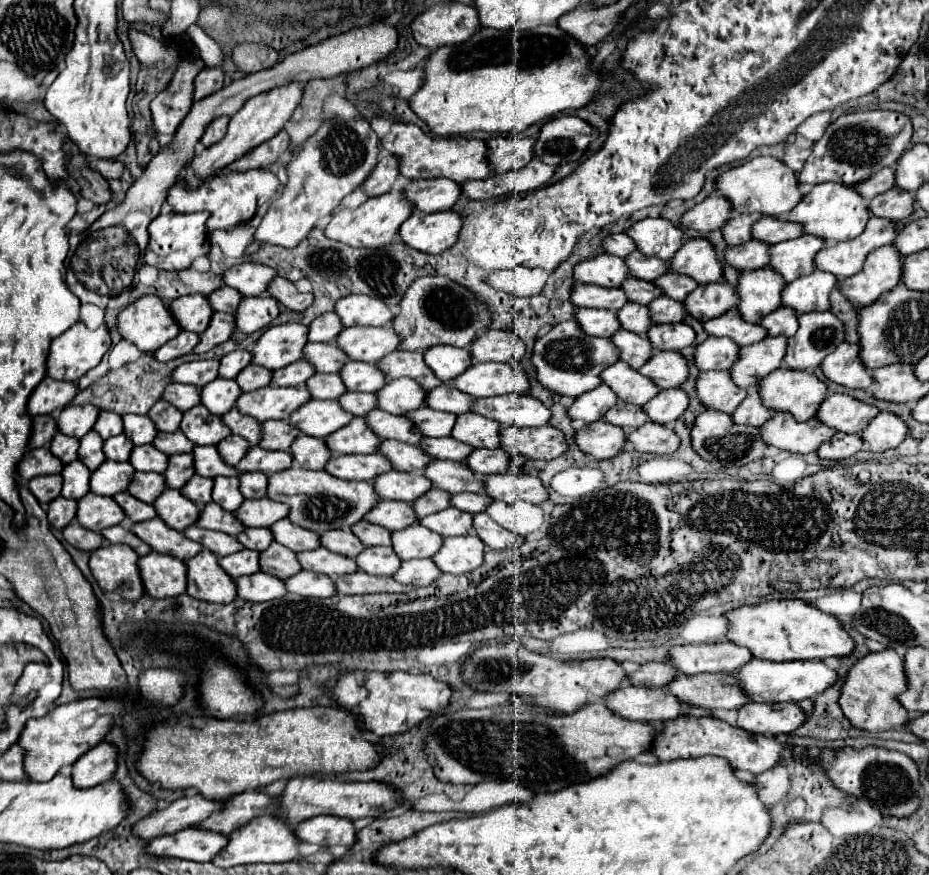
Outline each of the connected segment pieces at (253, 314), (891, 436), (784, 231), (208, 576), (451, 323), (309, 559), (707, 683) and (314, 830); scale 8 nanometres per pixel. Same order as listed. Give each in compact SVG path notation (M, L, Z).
M244 297L238 305L238 331L250 335L266 329L280 315L280 303L274 297Z
M882 411L868 429L862 433L862 439L870 445L872 451L886 451L890 447L898 447L908 433L908 425L894 413Z
M764 215L758 223L754 223L754 229L752 229L754 239L770 243L770 245L800 237L802 233L804 233L802 225L792 223L792 221L784 221L778 217L768 217L768 215Z
M202 551L188 563L188 589L190 597L208 603L230 603L236 599L236 581L220 569L218 557L210 551Z
M440 275L420 277L402 297L400 313L394 317L392 327L402 337L400 349L404 351L426 351L434 345L472 347L472 343L492 327L492 313L486 301L468 287Z
M318 547L314 551L302 551L302 553L298 553L298 559L302 561L302 569L324 573L330 577L358 571L358 563L354 559L342 557L342 555L332 553L324 547Z
M676 673L664 691L678 697L678 701L690 707L704 711L738 709L748 701L742 689L736 687L736 681L730 673Z
M318 815L306 819L294 827L294 835L304 843L316 843L320 847L330 845L352 845L356 841L354 823L350 819Z

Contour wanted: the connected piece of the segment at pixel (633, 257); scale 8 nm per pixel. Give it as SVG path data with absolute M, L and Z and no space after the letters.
M640 251L630 253L630 257L626 257L626 263L630 265L630 273L634 273L636 279L644 279L644 281L654 281L670 271L670 265L666 265L664 259L646 257Z

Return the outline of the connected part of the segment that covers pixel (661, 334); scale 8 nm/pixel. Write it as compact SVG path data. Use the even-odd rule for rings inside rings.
M670 323L670 325L652 325L650 327L650 343L658 351L680 351L684 347L690 347L696 339L696 333L686 323Z

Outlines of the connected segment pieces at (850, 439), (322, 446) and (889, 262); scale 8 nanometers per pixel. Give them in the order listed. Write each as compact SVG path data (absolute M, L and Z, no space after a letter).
M836 433L830 441L822 443L818 449L820 459L848 459L854 453L862 449L864 441L858 435L846 435L846 433Z
M300 433L290 449L302 469L324 469L332 459L332 451L324 439Z
M894 245L878 247L866 259L862 273L842 279L838 287L854 305L872 305L882 293L894 289L902 281L902 261L904 257Z

